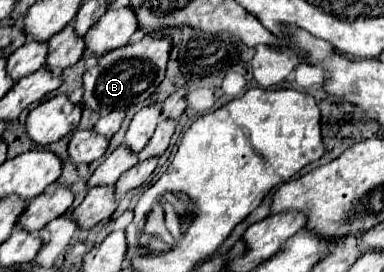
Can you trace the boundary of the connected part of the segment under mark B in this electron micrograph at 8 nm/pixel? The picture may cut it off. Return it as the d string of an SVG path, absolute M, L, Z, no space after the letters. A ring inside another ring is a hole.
M150 37L136 43L128 43L120 49L114 49L102 57L98 57L96 65L84 73L84 97L82 103L102 115L114 109L126 109L136 101L144 91L158 87L166 75L166 63L172 51L172 37Z

